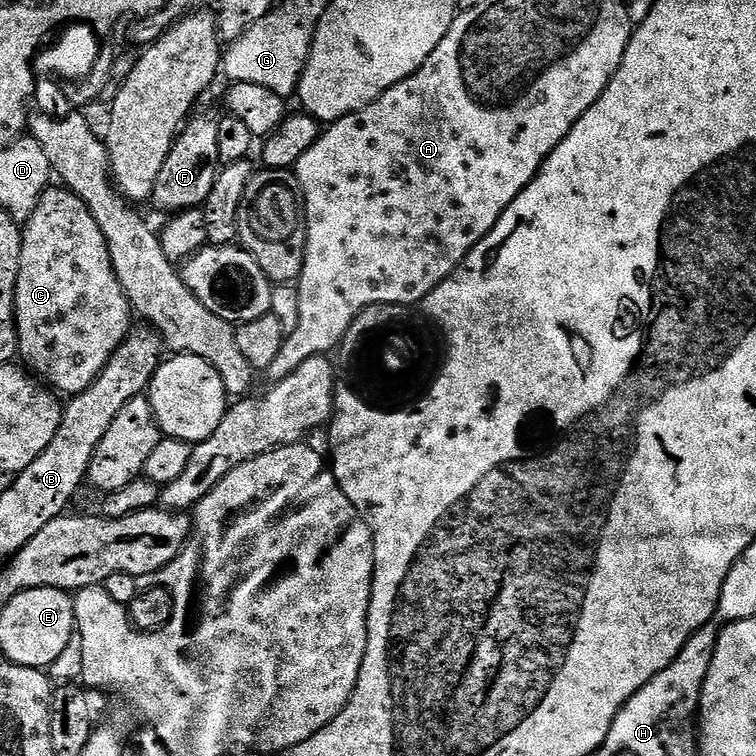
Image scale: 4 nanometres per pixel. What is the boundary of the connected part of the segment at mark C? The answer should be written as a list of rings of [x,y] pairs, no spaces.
[[[57,187],[45,189],[37,208],[22,224],[22,258],[16,283],[18,356],[21,361],[25,360],[25,365],[32,364],[31,371],[57,393],[68,392],[67,395],[73,397],[96,381],[118,346],[122,346],[128,331],[134,326],[134,311],[112,268],[107,240],[86,202],[68,188]]]

